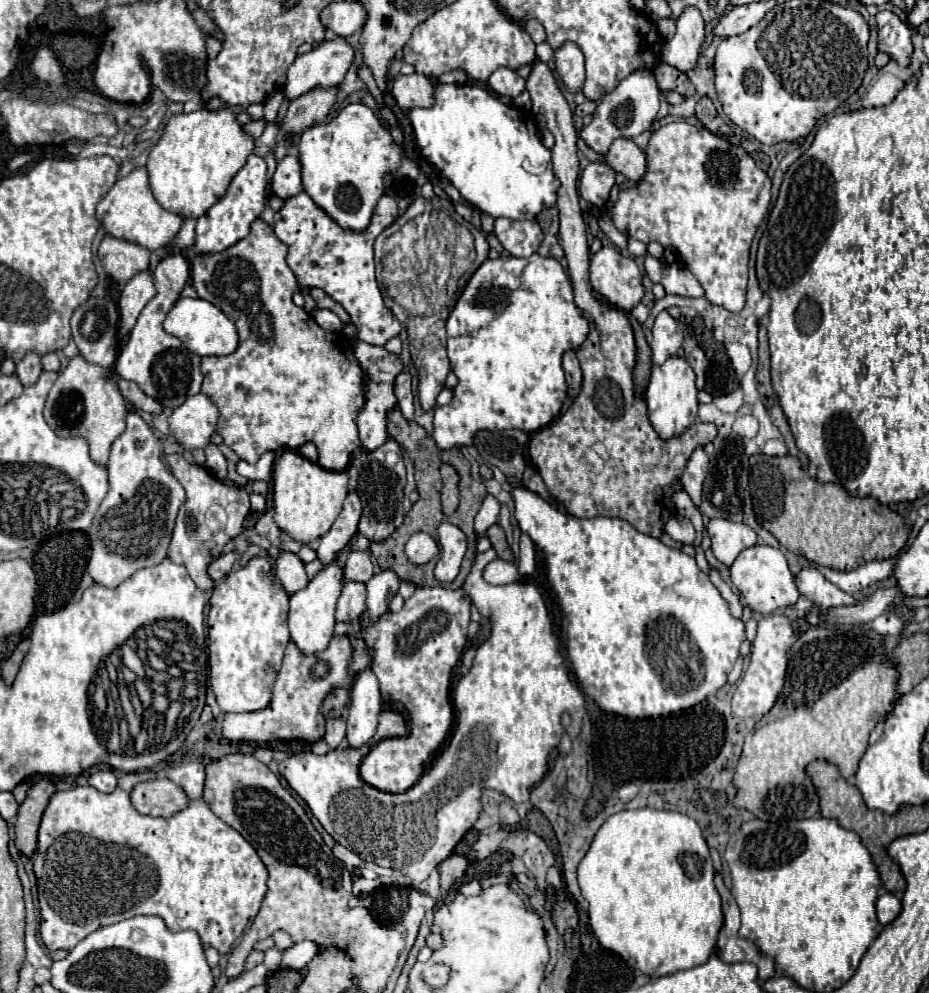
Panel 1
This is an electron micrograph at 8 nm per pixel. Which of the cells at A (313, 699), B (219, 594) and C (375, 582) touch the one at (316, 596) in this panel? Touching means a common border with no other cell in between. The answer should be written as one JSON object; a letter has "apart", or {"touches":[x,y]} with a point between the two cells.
{"A":{"touches":[311,654]},"B":{"touches":[288,619]},"C":"apart"}

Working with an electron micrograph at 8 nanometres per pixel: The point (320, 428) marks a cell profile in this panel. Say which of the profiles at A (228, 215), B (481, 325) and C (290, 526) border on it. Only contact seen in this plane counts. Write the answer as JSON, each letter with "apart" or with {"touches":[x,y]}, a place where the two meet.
{"A":{"touches":[231,244]},"B":"apart","C":{"touches":[330,469]}}

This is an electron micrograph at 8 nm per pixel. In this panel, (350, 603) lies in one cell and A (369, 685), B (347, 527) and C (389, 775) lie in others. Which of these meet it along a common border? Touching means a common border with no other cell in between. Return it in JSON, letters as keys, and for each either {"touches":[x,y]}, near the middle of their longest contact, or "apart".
{"A":"apart","B":"apart","C":{"touches":[348,622]}}

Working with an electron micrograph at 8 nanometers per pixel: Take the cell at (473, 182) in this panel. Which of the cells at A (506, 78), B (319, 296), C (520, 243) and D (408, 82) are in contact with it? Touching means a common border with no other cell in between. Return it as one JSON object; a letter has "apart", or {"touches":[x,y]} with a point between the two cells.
{"A":{"touches":[490,91]},"B":"apart","C":{"touches":[515,219]},"D":{"touches":[427,106]}}

